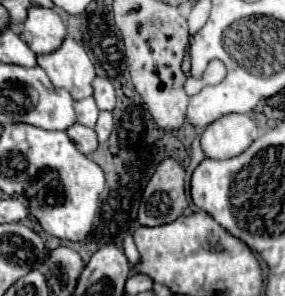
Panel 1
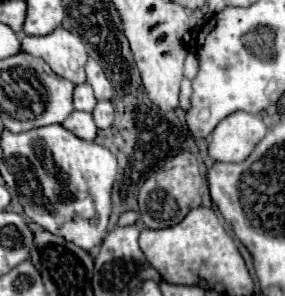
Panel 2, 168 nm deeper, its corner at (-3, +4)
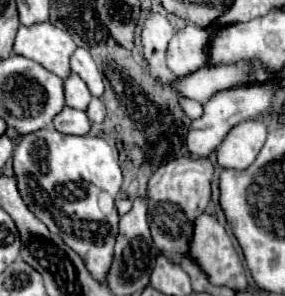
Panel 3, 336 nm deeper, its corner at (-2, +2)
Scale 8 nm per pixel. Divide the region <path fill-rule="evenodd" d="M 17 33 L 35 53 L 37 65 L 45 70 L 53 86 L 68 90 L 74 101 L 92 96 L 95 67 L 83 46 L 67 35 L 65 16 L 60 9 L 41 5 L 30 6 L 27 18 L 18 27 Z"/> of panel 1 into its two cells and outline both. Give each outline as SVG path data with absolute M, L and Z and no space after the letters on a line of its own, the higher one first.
M32 5L17 33L35 55L49 54L59 48L67 36L65 16L57 7Z
M69 35L59 48L49 54L36 55L37 65L41 66L56 88L68 90L76 100L92 96L92 82L96 70L92 60L81 44Z

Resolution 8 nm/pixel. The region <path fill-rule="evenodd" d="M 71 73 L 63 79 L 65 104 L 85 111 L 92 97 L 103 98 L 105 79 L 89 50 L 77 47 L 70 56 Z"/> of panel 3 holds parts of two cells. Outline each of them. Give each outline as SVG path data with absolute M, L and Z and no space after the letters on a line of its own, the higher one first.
M83 47L75 49L75 52L70 56L70 70L71 73L78 74L87 84L92 97L103 98L105 95L105 79L89 50Z
M69 73L67 78L63 79L63 84L65 104L76 110L85 111L92 99L87 84L75 73Z

